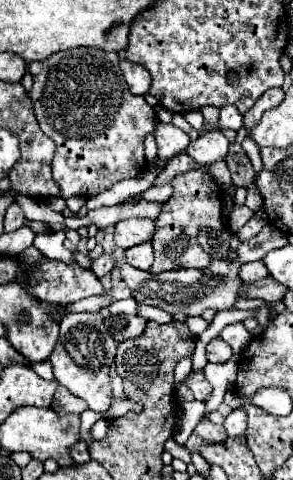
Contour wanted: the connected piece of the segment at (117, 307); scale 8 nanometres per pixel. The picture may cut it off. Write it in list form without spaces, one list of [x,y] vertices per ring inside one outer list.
[[[133,298],[116,301],[109,305],[112,314],[137,314],[137,303]]]

